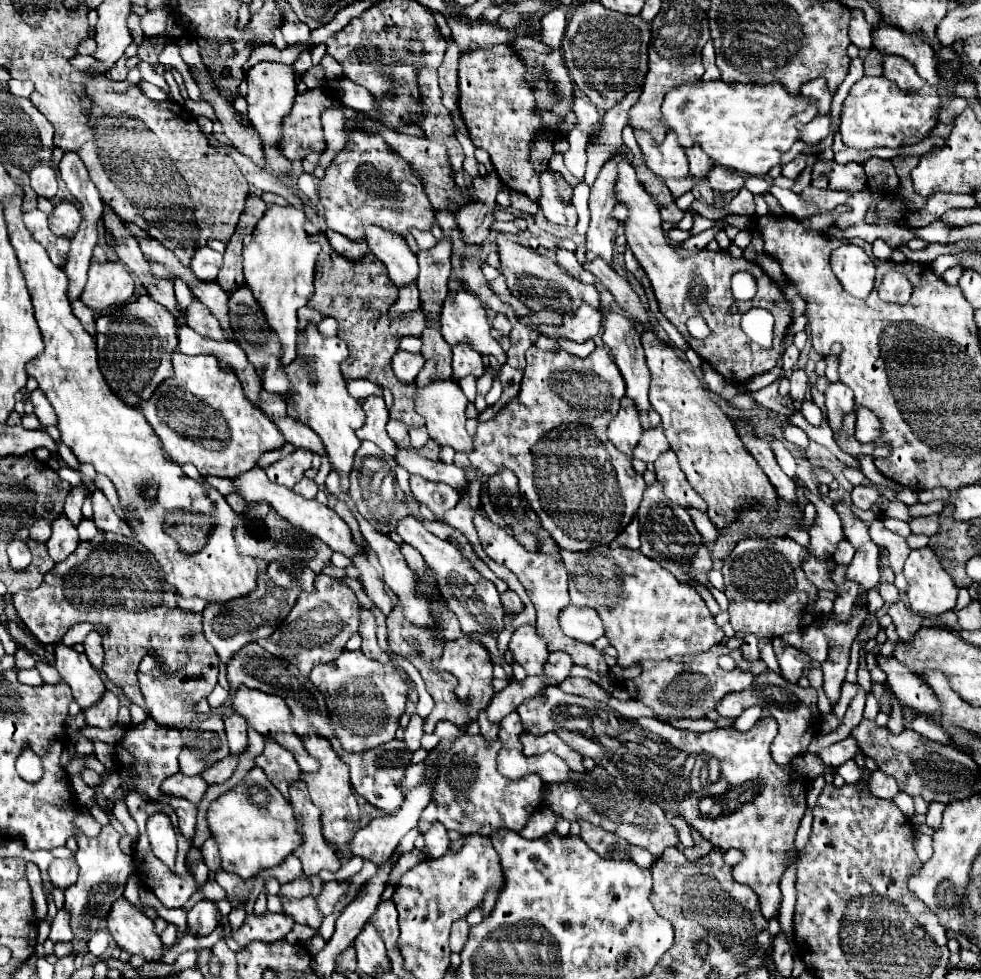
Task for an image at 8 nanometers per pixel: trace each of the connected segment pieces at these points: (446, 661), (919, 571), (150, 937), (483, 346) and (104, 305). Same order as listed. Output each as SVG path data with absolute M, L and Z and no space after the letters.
M459 636L453 642L443 642L443 656L439 660L433 660L433 666L437 670L451 672L459 680L459 684L455 688L455 696L459 698L459 702L463 702L467 706L467 722L459 726L461 728L461 734L465 734L467 726L477 720L479 712L485 710L489 706L489 702L493 700L493 696L495 696L495 690L493 690L493 678L495 676L493 676L491 656L489 656L487 648L481 642L477 642L475 638Z
M929 546L921 550L911 550L909 558L905 560L903 574L907 578L907 596L909 596L909 604L913 612L923 614L923 616L941 616L955 608L957 586L951 580L951 576L943 570L937 554Z
M119 898L119 902L115 902L105 922L117 946L125 952L141 956L145 962L163 960L165 946L161 938L155 934L153 922L125 898Z
M455 280L449 282L449 298L445 300L445 304L441 308L441 334L443 334L445 342L451 346L457 346L457 344L471 346L481 356L495 356L497 364L503 364L507 360L505 352L497 344L497 340L491 336L491 324L489 324L483 304L479 302L479 298L475 298L475 294L467 292L463 288L463 284L459 284Z
M121 262L91 264L87 286L81 294L81 302L95 312L103 312L113 304L123 304L135 290L129 270Z

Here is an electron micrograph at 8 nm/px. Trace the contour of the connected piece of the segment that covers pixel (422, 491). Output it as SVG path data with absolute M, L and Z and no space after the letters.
M409 476L409 484L411 484L413 496L421 504L425 504L431 512L435 512L439 520L443 518L447 510L451 510L459 502L459 494L451 490L451 486L429 482L421 476Z

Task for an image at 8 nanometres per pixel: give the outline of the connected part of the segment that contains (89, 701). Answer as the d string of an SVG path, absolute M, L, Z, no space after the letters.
M55 644L55 668L59 670L61 678L71 686L75 702L81 710L95 706L105 694L105 682L101 680L99 672L87 662L85 654L77 654L73 648Z

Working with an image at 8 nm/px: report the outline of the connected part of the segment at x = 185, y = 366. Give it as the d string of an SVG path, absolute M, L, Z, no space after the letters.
M175 352L171 358L173 358L173 370L175 370L173 378L163 382L163 386L155 390L155 394L147 402L143 402L141 412L151 424L153 432L159 436L163 448L169 452L173 462L177 464L191 462L203 476L213 474L219 478L233 478L235 474L243 474L251 470L265 452L279 450L285 444L277 426L247 400L239 378L233 372L223 370L217 358L187 356L181 352Z

